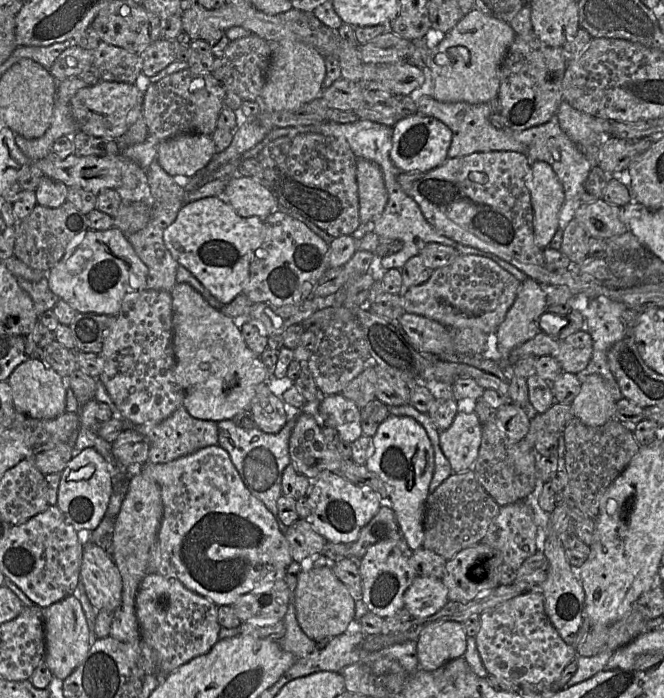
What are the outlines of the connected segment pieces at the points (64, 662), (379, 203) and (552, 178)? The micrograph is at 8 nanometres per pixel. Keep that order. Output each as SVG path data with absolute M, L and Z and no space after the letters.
M68 596L44 610L46 654L44 662L54 677L66 679L87 657L91 636L87 620L78 599Z
M357 158L356 179L360 221L375 221L383 213L388 201L383 173L377 164Z
M532 162L530 194L534 214L534 240L544 250L559 228L559 212L564 202L563 186L548 163Z

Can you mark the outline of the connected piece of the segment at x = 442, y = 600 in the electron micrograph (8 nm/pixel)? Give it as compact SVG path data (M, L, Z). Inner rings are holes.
M417 575L403 600L414 619L424 618L435 614L448 602L448 590L442 579Z

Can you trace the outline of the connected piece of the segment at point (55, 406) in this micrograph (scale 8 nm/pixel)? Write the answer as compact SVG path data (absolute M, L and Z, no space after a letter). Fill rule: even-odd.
M30 358L18 365L8 379L16 411L47 420L65 413L67 382L43 360Z

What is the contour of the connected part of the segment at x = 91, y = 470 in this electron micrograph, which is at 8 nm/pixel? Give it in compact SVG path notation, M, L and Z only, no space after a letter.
M86 448L74 454L60 473L57 507L67 523L73 526L79 536L95 530L107 514L108 504L114 491L114 473L107 461L94 448Z

